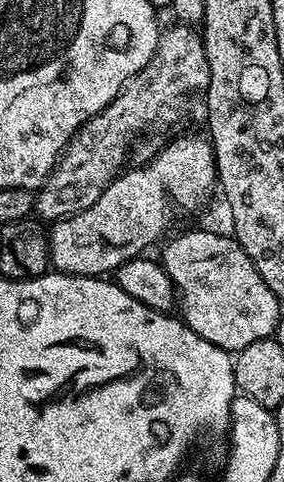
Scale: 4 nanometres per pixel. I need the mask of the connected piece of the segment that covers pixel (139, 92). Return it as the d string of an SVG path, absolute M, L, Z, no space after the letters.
M173 24L167 31L164 29L158 35L156 50L147 65L131 76L130 80L125 81L115 100L103 112L85 121L65 146L48 179L36 191L34 197L36 217L44 223L52 224L61 218L69 218L91 208L126 165L125 156L135 135L151 128L165 128L179 121L185 114L189 96L193 92L204 92L209 84L210 64L207 62L202 35L194 27L180 24Z

